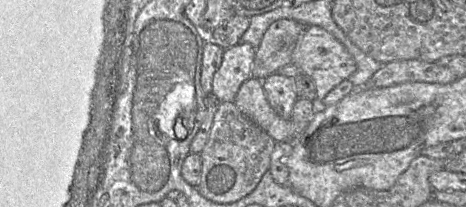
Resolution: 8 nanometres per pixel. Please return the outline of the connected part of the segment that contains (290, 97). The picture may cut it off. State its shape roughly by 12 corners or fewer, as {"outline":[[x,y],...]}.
{"outline":[[273,73],[263,80],[267,100],[291,119],[298,99],[294,78]]}

